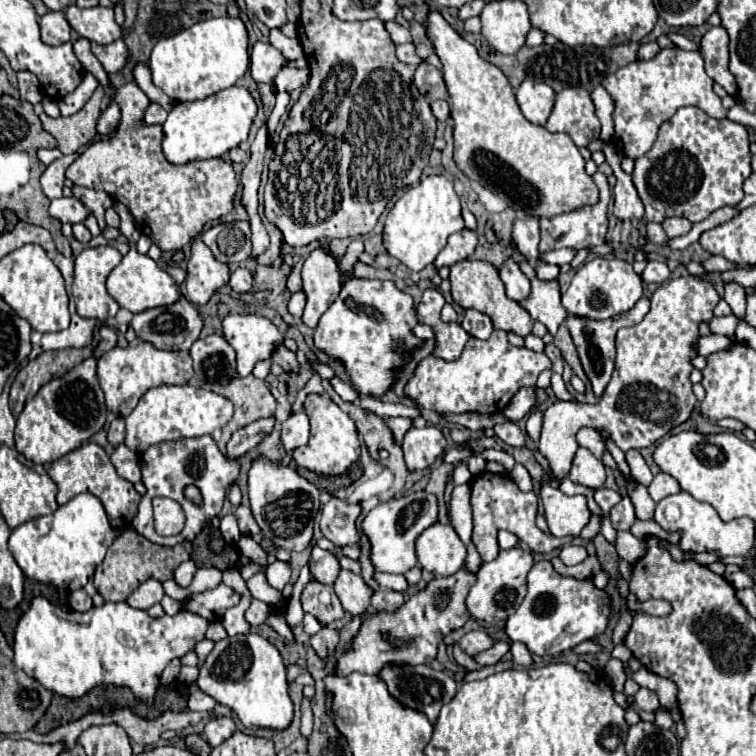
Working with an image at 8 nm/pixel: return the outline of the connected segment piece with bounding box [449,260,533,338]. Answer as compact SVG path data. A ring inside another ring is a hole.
M463 260L455 266L451 266L451 296L453 302L459 304L461 308L473 308L485 316L491 318L493 326L497 330L505 330L505 332L513 332L517 336L527 336L531 334L531 326L533 320L529 316L527 310L523 310L515 300L509 300L505 296L505 286L499 278L499 272L495 266L491 266L489 262L481 262L481 260Z

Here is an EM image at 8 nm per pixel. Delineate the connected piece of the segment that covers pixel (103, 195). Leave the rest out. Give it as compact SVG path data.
M73 186L73 196L79 198L97 218L99 226L105 228L105 210L109 206L113 206L113 198L107 192L99 192L99 190L91 190L91 188L81 188L81 186Z

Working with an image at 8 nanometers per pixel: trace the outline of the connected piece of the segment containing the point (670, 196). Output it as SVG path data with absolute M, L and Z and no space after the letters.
M685 106L675 112L673 118L661 124L659 136L653 148L635 160L633 184L639 198L645 204L645 218L651 222L663 222L669 216L683 216L697 224L705 220L711 212L723 206L735 206L743 198L743 182L751 174L751 152L745 126L731 120L717 120L707 116L703 110Z

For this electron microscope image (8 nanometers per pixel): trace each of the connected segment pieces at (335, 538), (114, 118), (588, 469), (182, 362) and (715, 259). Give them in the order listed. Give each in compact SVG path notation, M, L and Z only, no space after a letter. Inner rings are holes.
M331 498L321 512L321 532L327 540L339 544L339 546L353 546L359 544L359 532L357 532L357 516L361 514L361 504L349 504L347 500L339 500L339 498Z
M111 100L111 104L107 106L107 110L101 114L99 122L97 122L97 132L101 136L109 136L115 132L117 124L119 124L119 118L121 118L121 112L119 112L119 106L115 104L115 100Z
M579 448L573 458L573 468L569 472L569 480L597 490L605 482L605 466L587 448Z
M137 342L127 348L113 348L97 360L97 378L105 392L105 404L113 414L121 418L133 412L139 398L149 388L163 384L187 384L191 376L193 366L189 352L165 352L153 348L149 342Z
M711 256L711 258L707 258L707 260L703 262L703 268L705 268L707 272L725 272L725 270L735 268L735 266L737 266L737 264L725 260L723 256Z

